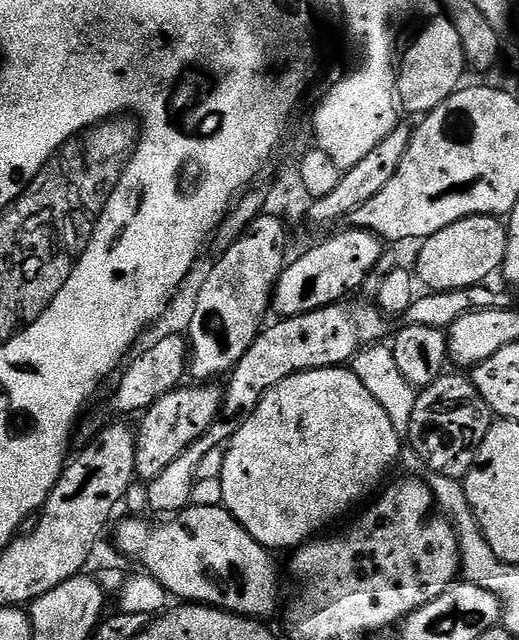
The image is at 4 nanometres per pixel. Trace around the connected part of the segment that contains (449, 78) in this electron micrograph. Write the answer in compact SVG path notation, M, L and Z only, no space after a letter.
M448 17L433 19L408 48L396 73L396 97L404 113L426 115L454 93L467 70L462 40Z

